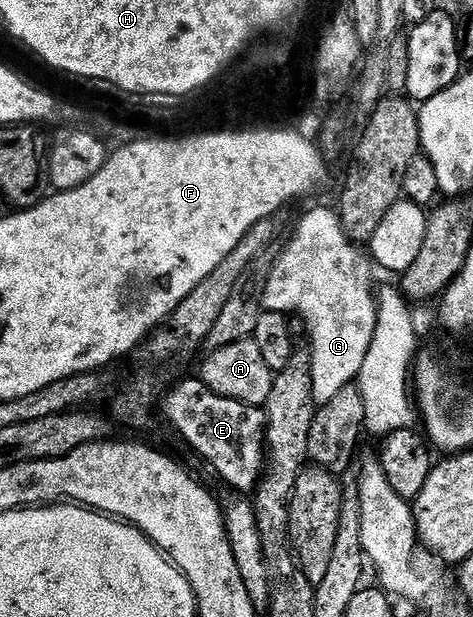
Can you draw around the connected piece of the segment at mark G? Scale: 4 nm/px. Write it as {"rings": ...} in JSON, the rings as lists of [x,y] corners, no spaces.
{"rings":[[[313,209],[310,211],[309,214],[306,215],[305,218],[302,219],[301,226],[299,226],[297,229],[297,238],[295,238],[294,241],[291,242],[290,245],[286,247],[285,251],[281,255],[281,258],[279,258],[278,261],[274,263],[273,270],[270,271],[269,278],[267,278],[265,281],[265,305],[264,305],[264,308],[266,310],[276,311],[279,313],[284,313],[286,315],[294,315],[293,313],[298,313],[298,315],[301,316],[303,320],[305,320],[305,325],[307,328],[309,328],[309,337],[311,340],[313,340],[313,341],[309,340],[311,342],[311,348],[312,348],[312,352],[313,352],[313,366],[311,367],[311,379],[314,380],[314,387],[319,387],[319,391],[321,391],[321,385],[323,385],[323,393],[331,393],[331,395],[339,395],[339,391],[343,391],[343,387],[347,387],[348,385],[354,384],[354,382],[356,382],[358,380],[358,378],[360,378],[361,368],[363,367],[364,360],[367,357],[368,349],[372,345],[372,339],[373,339],[373,336],[375,335],[375,331],[376,331],[379,305],[377,305],[376,299],[373,298],[373,269],[375,270],[375,265],[374,265],[374,262],[371,260],[370,254],[368,252],[366,252],[366,250],[364,253],[364,251],[361,249],[364,249],[364,248],[362,248],[362,246],[360,244],[358,244],[358,242],[353,241],[352,238],[349,237],[349,234],[345,232],[345,229],[342,225],[341,218],[340,218],[340,216],[338,216],[338,214],[336,212],[334,212],[334,210],[332,213],[332,211],[329,209]]]}

